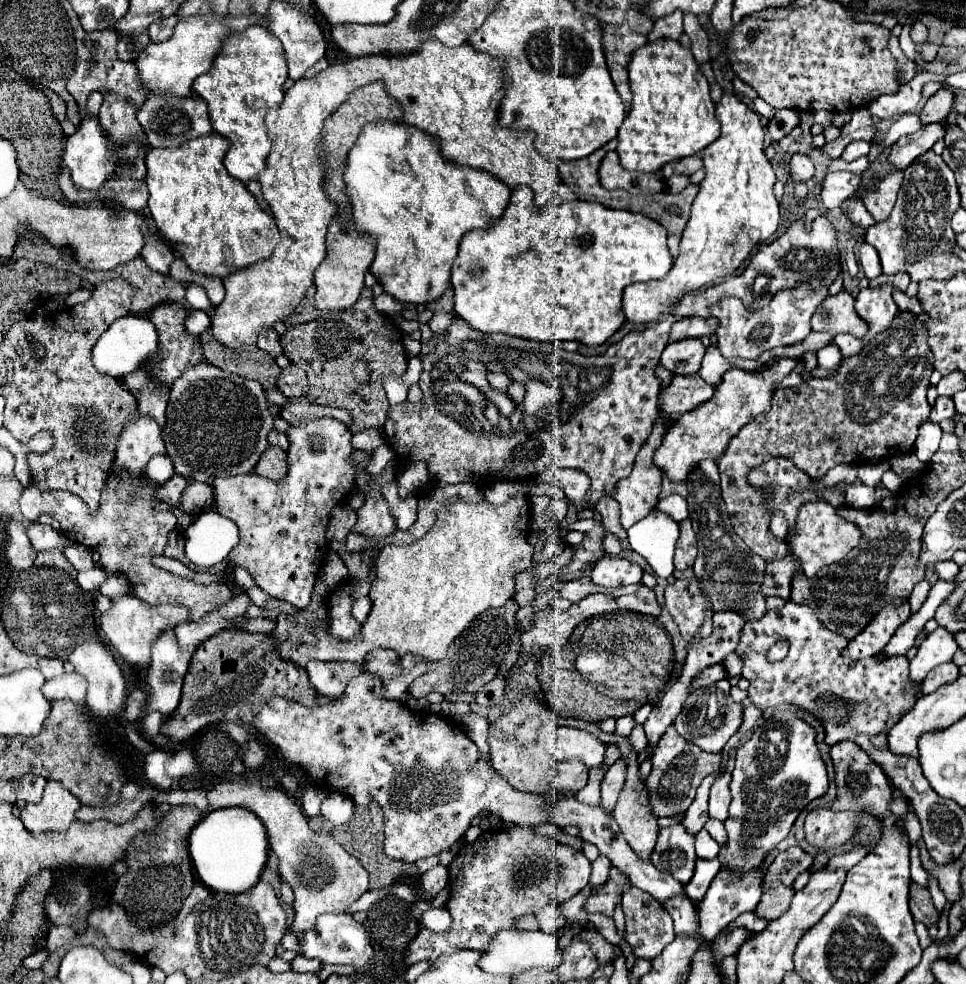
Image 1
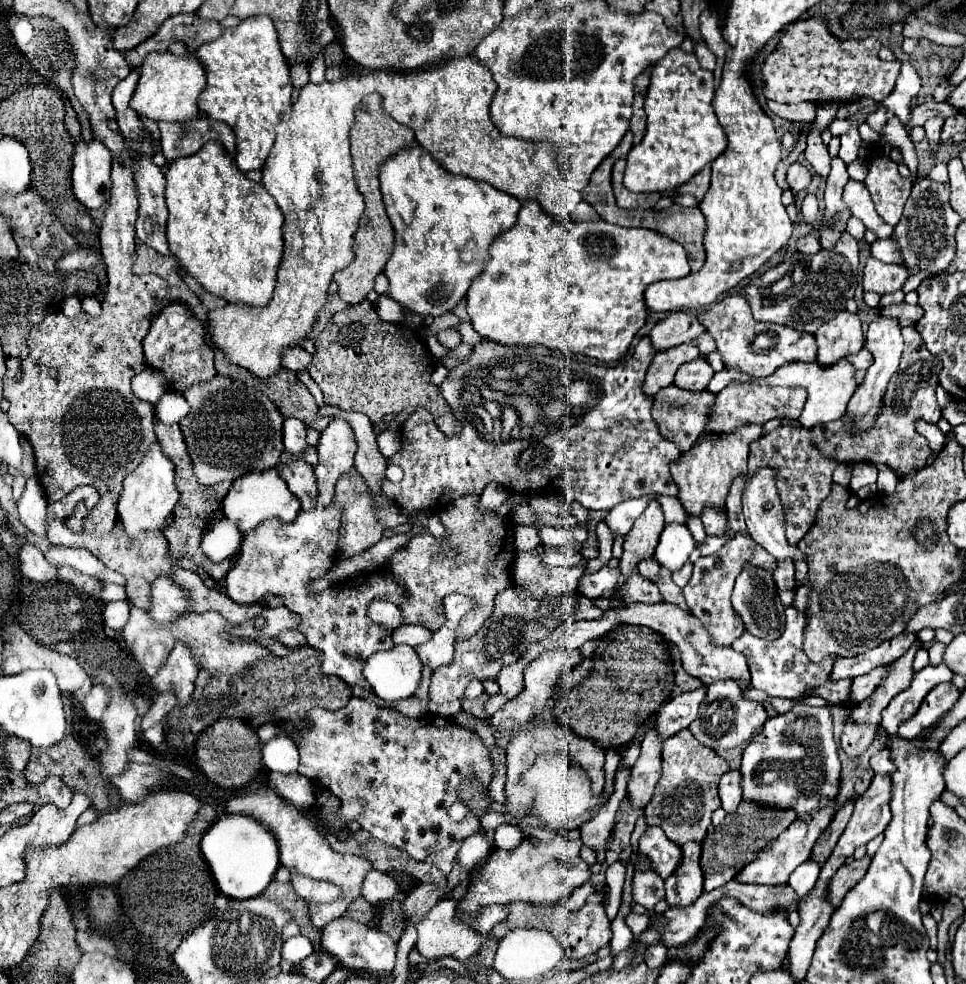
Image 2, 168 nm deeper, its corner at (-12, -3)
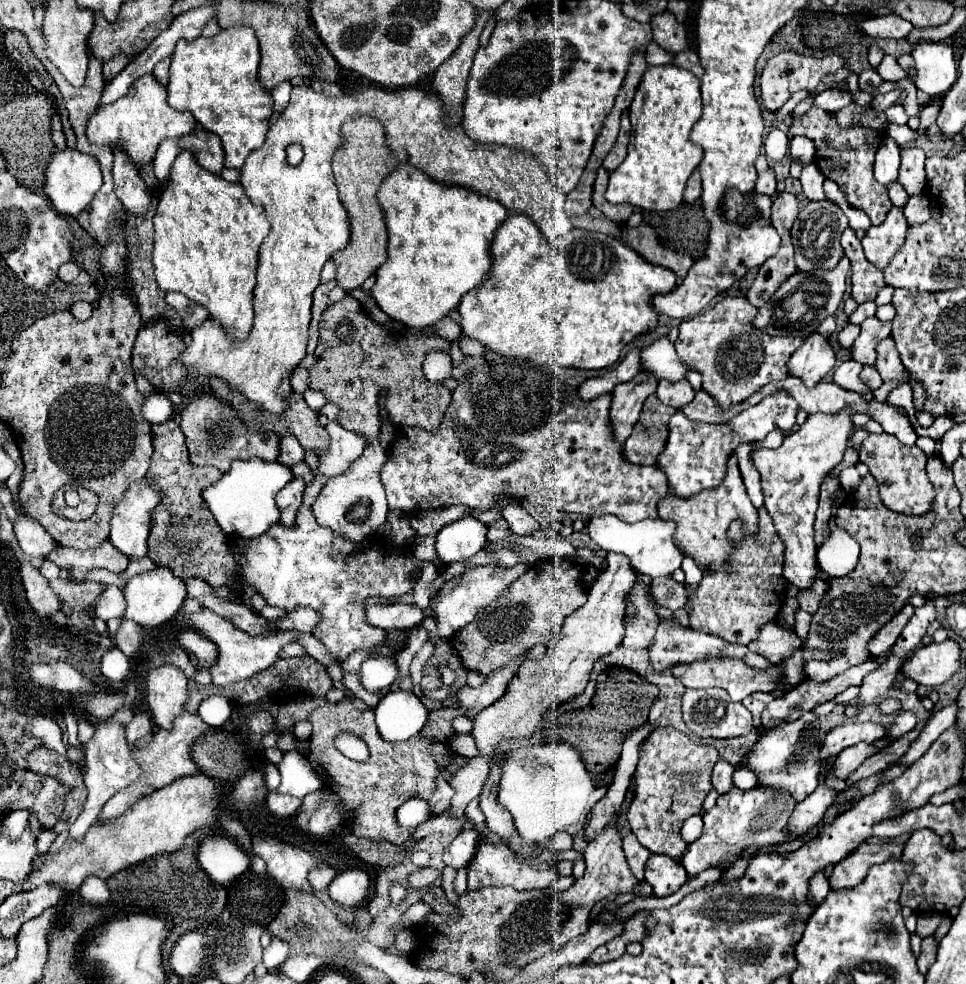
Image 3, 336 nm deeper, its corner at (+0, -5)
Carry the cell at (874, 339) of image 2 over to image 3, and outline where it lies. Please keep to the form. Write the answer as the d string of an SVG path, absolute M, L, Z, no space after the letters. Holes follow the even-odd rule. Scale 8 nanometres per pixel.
M844 410L836 416L816 418L810 414L808 420L784 436L784 442L776 450L760 448L752 454L752 462L762 478L764 506L770 512L780 538L786 544L786 564L784 578L794 584L798 590L810 590L818 572L816 572L816 544L814 544L814 514L818 508L820 484L828 470L842 462L846 450L848 430L852 428L852 412Z

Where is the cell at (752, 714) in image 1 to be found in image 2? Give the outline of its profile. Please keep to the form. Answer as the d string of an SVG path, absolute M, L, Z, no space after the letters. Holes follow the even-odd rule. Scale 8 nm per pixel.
M702 842L684 844L684 860L672 878L666 880L666 902L670 908L692 904L702 894L704 874L700 870L700 846Z

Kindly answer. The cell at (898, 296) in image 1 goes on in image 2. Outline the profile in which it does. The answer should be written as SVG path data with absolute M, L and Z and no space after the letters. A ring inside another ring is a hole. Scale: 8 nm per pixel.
M906 302L886 306L880 312L884 316L894 316L894 318L900 318L900 320L920 320L922 314L924 314L924 310L918 304L906 304Z

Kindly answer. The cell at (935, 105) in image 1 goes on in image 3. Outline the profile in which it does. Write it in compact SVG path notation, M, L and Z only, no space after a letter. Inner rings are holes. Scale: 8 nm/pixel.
M918 148L902 150L902 154L900 154L900 176L898 176L898 182L908 192L908 196L922 194L924 188L926 188L924 186L924 182L926 182L924 162L926 162L926 156Z

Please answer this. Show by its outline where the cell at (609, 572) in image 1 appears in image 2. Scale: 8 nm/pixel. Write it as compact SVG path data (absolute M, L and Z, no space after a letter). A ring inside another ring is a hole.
M604 566L596 574L588 574L580 578L578 592L584 596L596 600L596 598L608 598L608 594L616 588L616 582L620 582L620 568Z

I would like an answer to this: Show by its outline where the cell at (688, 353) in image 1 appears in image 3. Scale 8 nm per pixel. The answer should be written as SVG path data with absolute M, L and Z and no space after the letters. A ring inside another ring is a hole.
M680 380L676 384L670 384L670 382L660 382L658 384L658 390L656 390L656 396L662 404L666 406L672 406L676 410L682 410L686 404L692 402L692 396L694 396L694 390L690 386L688 380Z

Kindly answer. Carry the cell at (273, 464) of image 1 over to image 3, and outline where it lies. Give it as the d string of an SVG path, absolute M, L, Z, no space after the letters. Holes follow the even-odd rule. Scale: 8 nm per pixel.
M296 478L290 480L280 492L278 492L278 510L280 510L280 524L292 526L296 510L302 502L302 492L304 492L304 480Z

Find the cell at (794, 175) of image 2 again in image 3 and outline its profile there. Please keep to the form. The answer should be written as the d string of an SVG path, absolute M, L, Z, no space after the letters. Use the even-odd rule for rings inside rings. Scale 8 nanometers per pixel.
M768 168L764 172L758 172L758 180L754 184L754 192L766 194L766 196L776 196L776 176L774 176L772 168Z

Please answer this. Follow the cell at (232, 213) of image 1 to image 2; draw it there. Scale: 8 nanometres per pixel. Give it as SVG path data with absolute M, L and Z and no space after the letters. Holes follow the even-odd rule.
M206 142L196 154L168 164L168 228L172 254L208 292L228 302L264 306L270 302L282 262L282 212L276 200L238 170L218 142Z

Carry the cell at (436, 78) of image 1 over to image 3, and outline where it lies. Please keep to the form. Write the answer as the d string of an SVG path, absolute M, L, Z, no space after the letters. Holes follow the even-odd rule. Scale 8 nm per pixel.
M310 86L292 88L288 108L268 130L264 144L240 168L242 188L252 202L264 204L266 220L270 222L270 232L260 246L254 326L244 342L228 340L222 326L210 318L190 332L192 342L180 354L180 362L196 382L184 384L184 392L178 392L182 400L196 394L204 386L204 380L220 378L240 390L246 400L260 404L272 414L284 414L292 392L290 374L306 356L312 292L320 284L320 270L350 240L348 212L338 198L332 176L332 158L342 144L340 126L350 116L362 114L380 120L386 126L388 146L389 138L398 140L408 152L408 162L436 182L476 190L482 196L498 200L510 212L530 216L550 244L572 230L570 218L564 212L566 194L548 180L532 154L514 152L506 146L482 146L470 140L460 126L444 126L444 112L438 94L420 88L384 90L370 86L342 98L328 98ZM292 142L304 146L304 160L296 168L286 162L286 146Z

